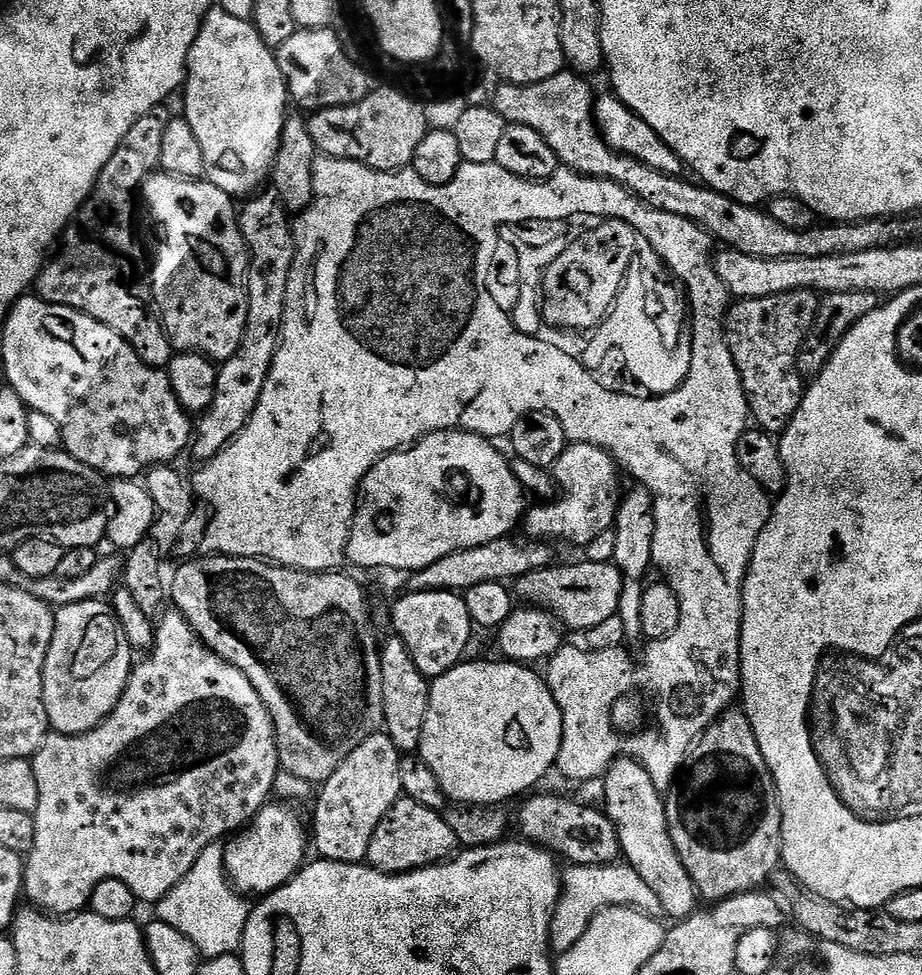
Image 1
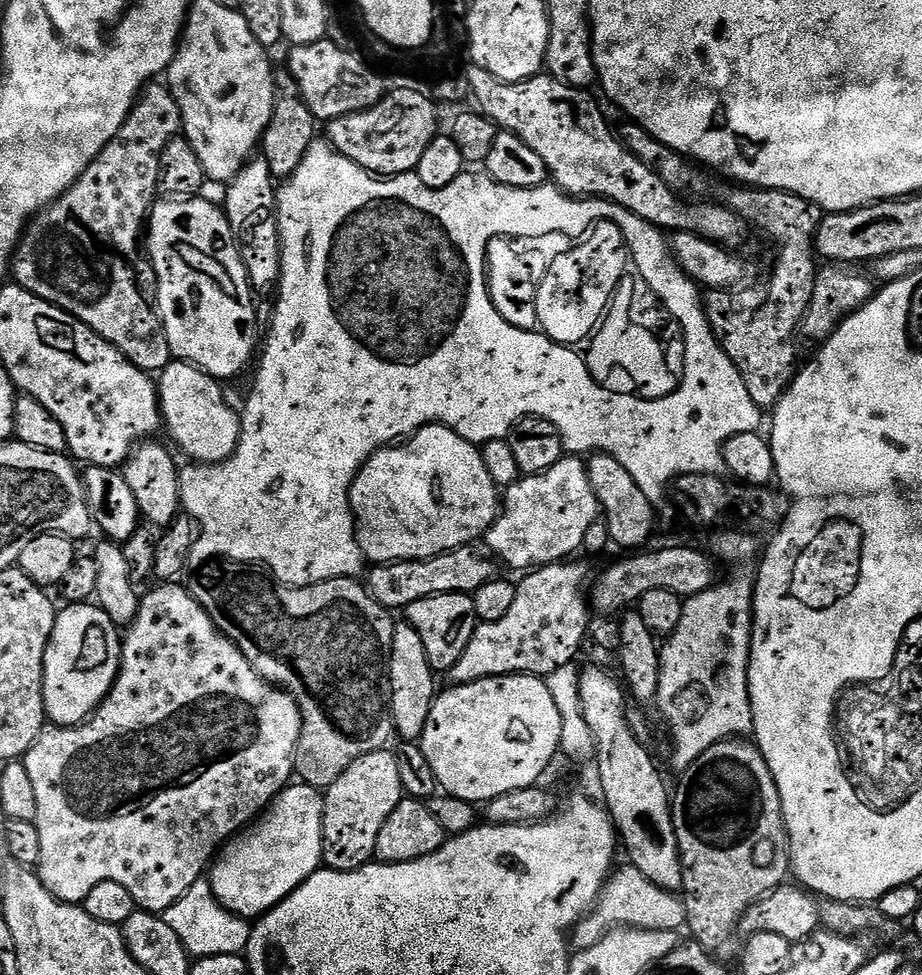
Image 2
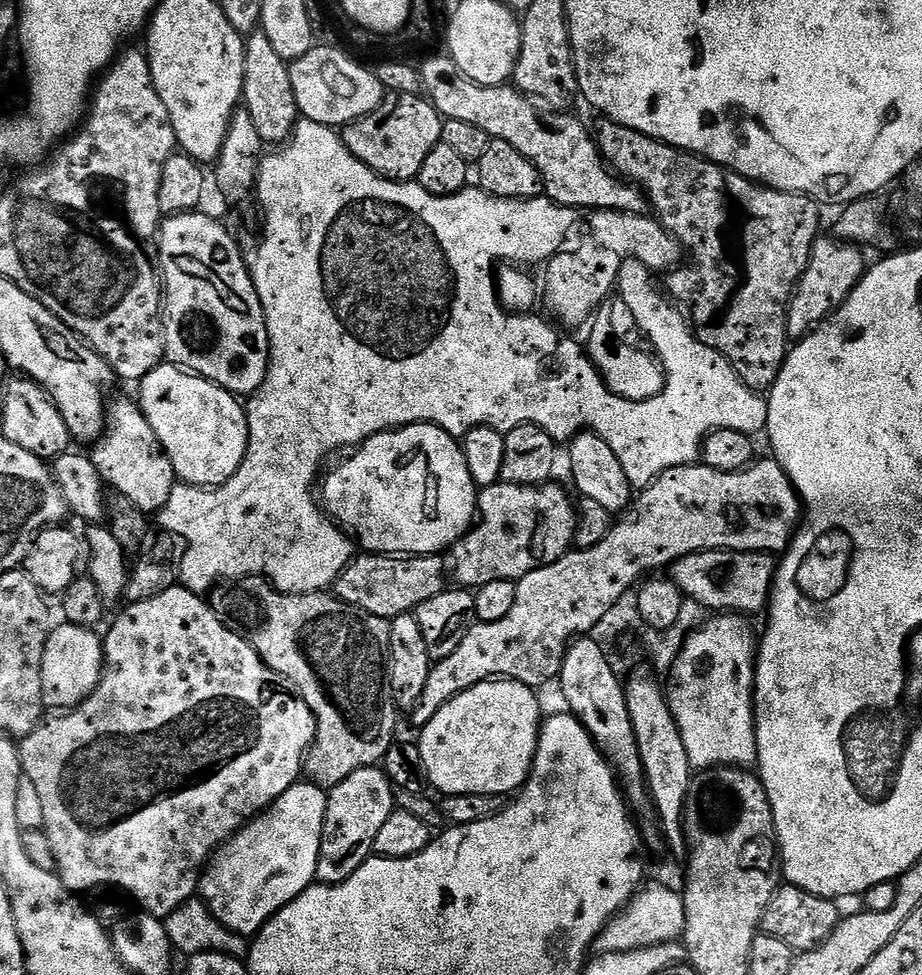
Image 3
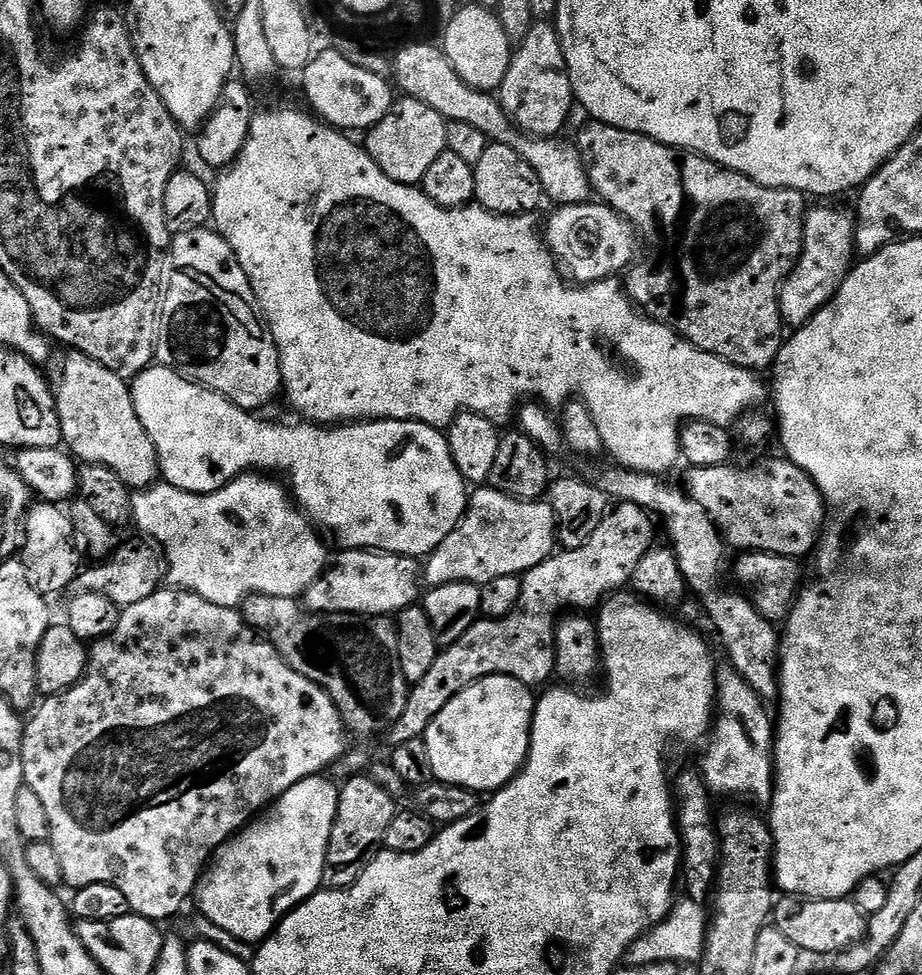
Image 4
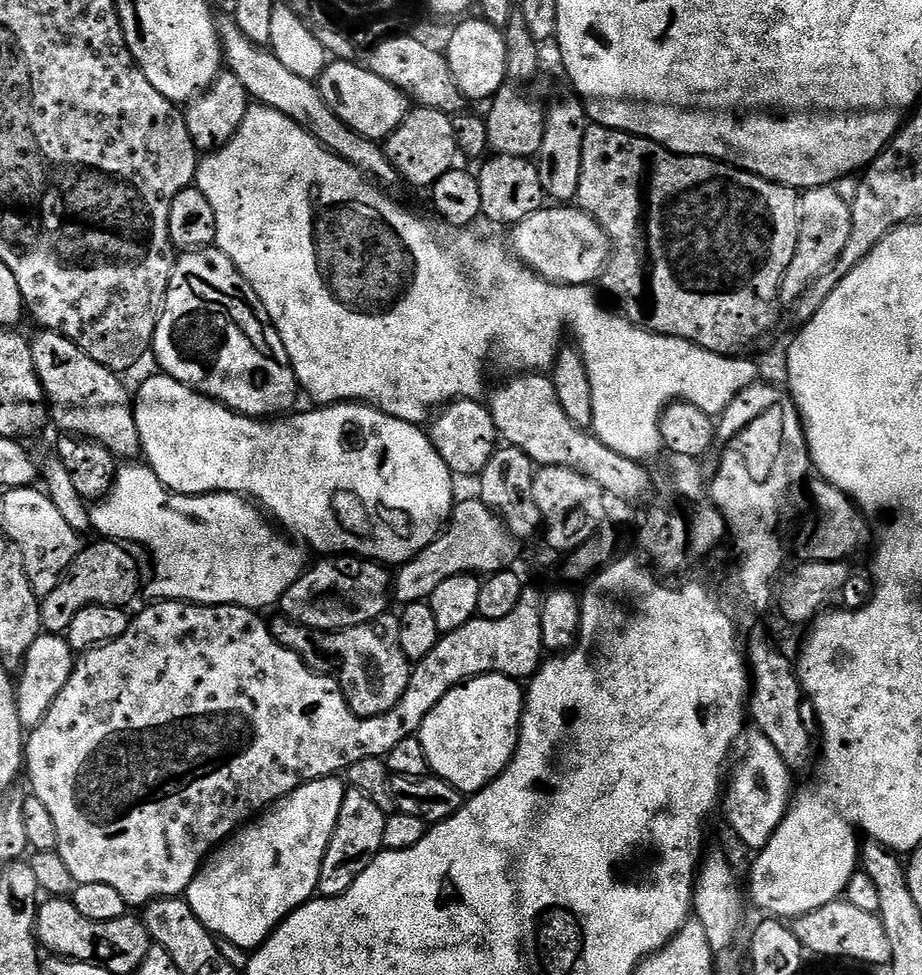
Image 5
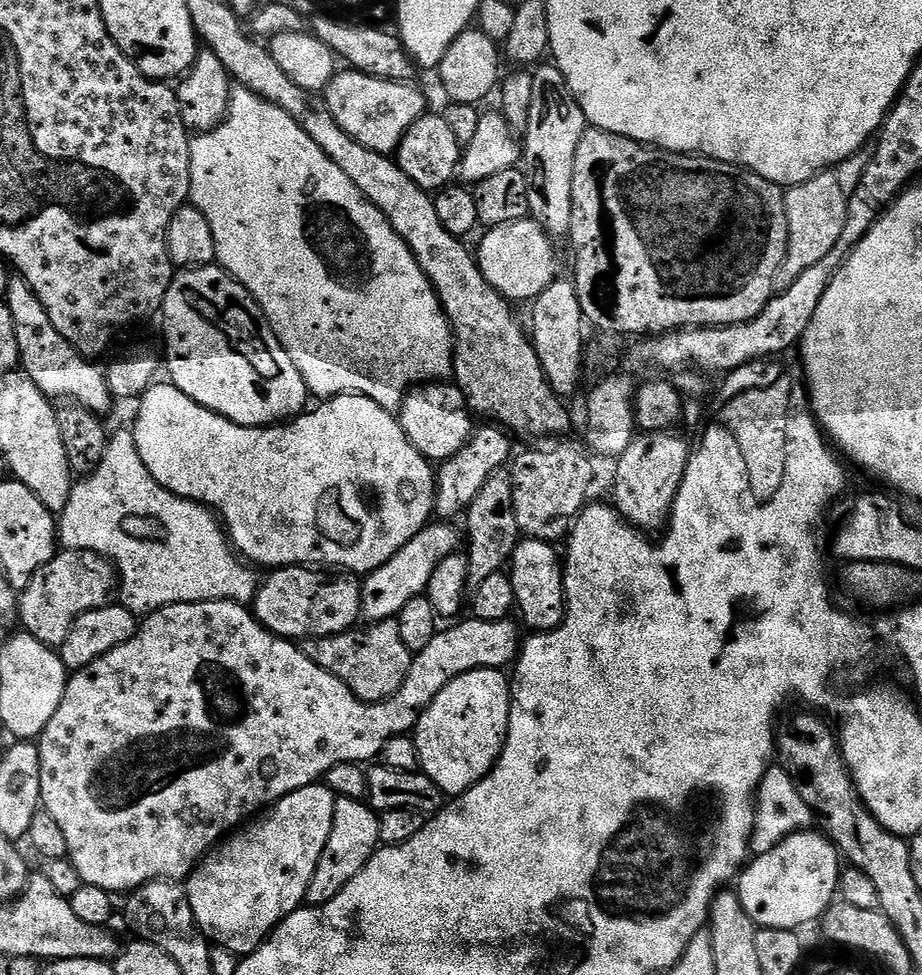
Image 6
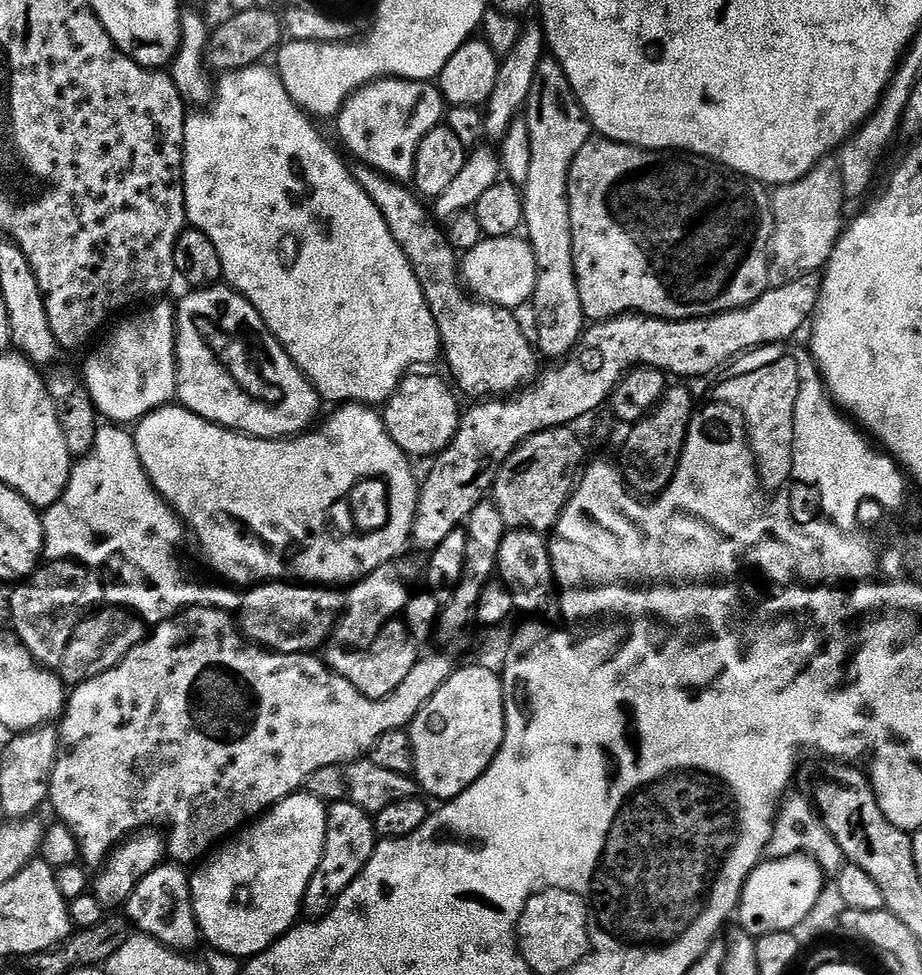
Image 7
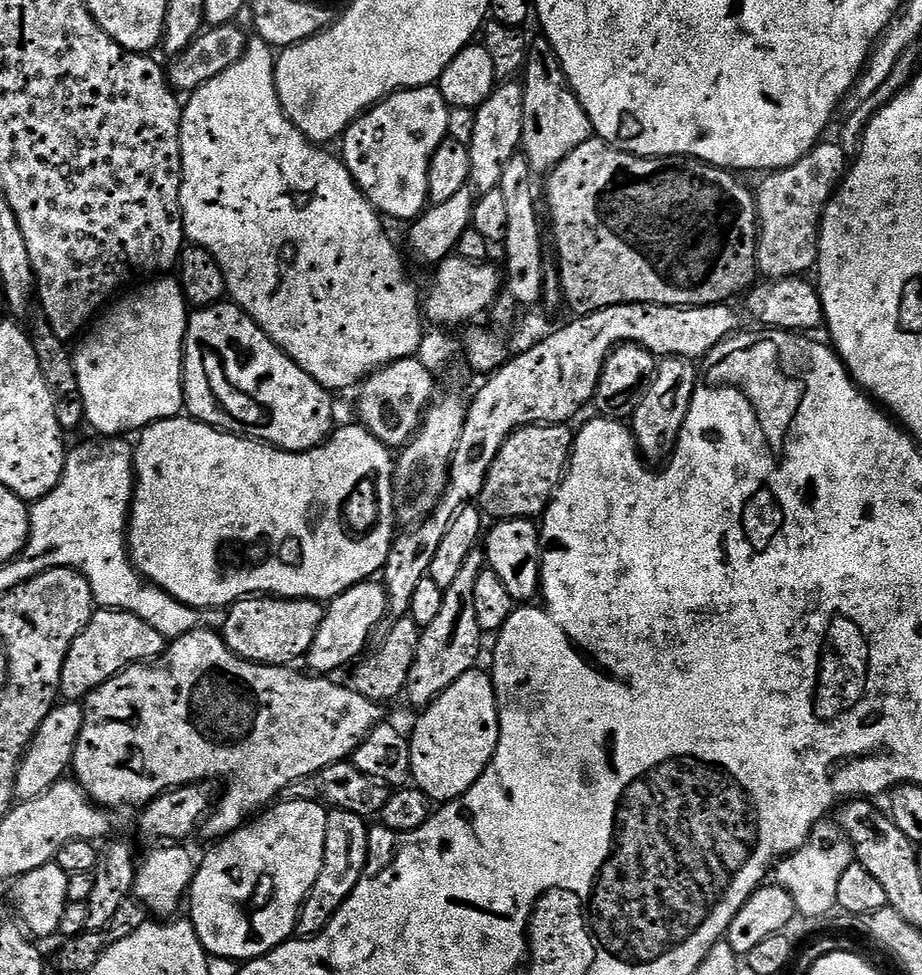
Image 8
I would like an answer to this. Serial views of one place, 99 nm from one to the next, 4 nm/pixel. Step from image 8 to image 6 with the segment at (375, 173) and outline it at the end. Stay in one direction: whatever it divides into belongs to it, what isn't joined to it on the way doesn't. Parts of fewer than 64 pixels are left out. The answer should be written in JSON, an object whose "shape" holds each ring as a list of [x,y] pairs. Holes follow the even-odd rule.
{"shape":[[[340,70],[332,77],[326,89],[330,114],[334,114],[338,126],[350,134],[362,146],[385,154],[395,153],[400,139],[425,115],[424,96],[413,85],[398,80],[383,80],[367,76],[355,70]]]}

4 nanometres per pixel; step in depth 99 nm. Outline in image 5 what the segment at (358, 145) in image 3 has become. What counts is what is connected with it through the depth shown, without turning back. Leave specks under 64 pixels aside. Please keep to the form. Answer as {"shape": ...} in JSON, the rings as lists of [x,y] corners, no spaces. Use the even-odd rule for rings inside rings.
{"shape":[[[413,107],[403,122],[387,138],[384,153],[396,167],[401,181],[416,188],[431,189],[442,174],[449,172],[458,160],[458,149],[454,138],[452,116],[433,108]]]}

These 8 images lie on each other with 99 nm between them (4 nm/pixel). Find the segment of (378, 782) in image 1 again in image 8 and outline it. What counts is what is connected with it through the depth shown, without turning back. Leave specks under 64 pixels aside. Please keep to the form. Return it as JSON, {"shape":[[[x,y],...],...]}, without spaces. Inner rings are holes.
{"shape":[[[332,808],[326,822],[326,846],[322,858],[322,870],[308,892],[308,898],[300,907],[300,916],[296,920],[296,932],[301,937],[317,936],[323,928],[332,921],[332,915],[339,910],[340,905],[350,898],[354,886],[364,873],[368,864],[368,834],[370,831],[365,817],[350,814],[350,810]]]}

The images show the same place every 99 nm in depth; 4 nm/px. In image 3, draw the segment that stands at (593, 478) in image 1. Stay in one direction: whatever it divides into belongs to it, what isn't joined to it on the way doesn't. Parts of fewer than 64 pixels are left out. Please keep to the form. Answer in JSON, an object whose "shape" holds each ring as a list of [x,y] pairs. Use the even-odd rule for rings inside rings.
{"shape":[[[556,482],[546,484],[499,483],[478,492],[478,519],[460,541],[450,549],[450,572],[456,575],[457,585],[468,590],[480,588],[486,582],[520,580],[543,564],[562,558],[573,547],[576,539],[577,509]]]}

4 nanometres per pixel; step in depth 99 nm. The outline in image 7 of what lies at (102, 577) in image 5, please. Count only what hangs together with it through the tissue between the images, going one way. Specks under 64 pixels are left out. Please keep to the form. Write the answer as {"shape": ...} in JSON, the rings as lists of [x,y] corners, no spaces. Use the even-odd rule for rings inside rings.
{"shape":[[[54,560],[36,569],[12,592],[11,631],[30,650],[37,664],[49,669],[59,669],[62,654],[74,630],[105,603],[105,581],[99,571],[74,560]]]}

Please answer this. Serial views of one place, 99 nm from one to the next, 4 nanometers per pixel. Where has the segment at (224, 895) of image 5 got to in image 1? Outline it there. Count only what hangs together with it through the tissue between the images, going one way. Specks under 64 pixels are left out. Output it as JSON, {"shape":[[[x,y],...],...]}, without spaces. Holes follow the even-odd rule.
{"shape":[[[269,802],[260,809],[251,824],[227,841],[224,869],[227,870],[229,881],[237,892],[273,892],[275,888],[281,888],[288,883],[304,867],[304,855],[310,852],[310,836],[306,831],[306,824],[300,821],[295,810],[295,807],[284,802]]]}

